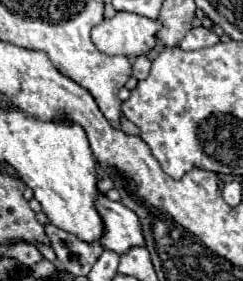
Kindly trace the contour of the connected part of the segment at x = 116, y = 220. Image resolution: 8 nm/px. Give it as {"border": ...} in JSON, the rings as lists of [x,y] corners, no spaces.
{"border":[[[101,196],[97,200],[97,210],[103,216],[105,232],[101,238],[101,246],[123,256],[135,246],[145,246],[141,222],[133,210],[129,210],[121,202],[111,202]]]}

